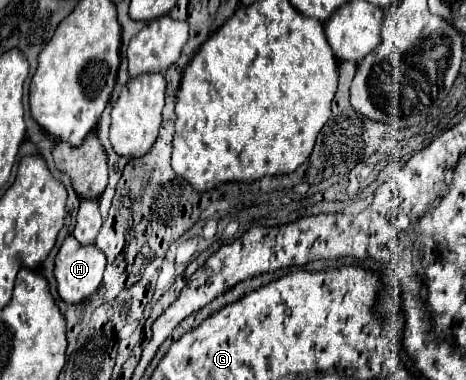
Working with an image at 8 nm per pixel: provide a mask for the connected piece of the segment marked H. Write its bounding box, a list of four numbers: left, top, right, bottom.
[56,235,106,303]

